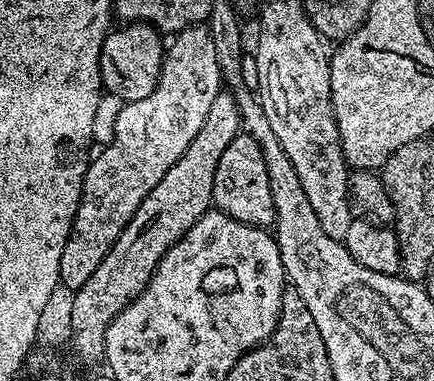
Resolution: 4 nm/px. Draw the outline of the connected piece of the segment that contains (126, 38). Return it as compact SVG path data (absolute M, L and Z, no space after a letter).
M144 21L125 23L122 29L114 28L101 45L101 84L104 92L119 95L121 102L147 99L151 91L155 91L155 83L161 74L161 58L163 56L162 34Z

